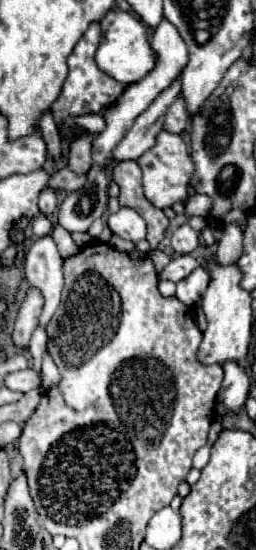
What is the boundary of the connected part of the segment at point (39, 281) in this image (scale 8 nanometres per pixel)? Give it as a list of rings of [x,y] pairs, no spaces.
[[[47,235],[47,237],[37,239],[37,241],[29,247],[29,251],[25,253],[25,263],[23,263],[23,265],[25,265],[25,277],[27,277],[29,285],[41,289],[43,295],[45,295],[45,307],[43,307],[43,313],[41,313],[41,317],[39,317],[39,325],[37,325],[37,329],[33,331],[33,337],[31,337],[31,343],[29,343],[29,351],[31,351],[31,355],[33,355],[33,367],[41,369],[41,357],[43,357],[45,343],[47,343],[47,331],[45,331],[45,329],[47,329],[47,325],[49,325],[49,321],[51,321],[51,317],[53,317],[57,305],[59,305],[61,289],[63,289],[63,257],[59,255],[53,237]]]

